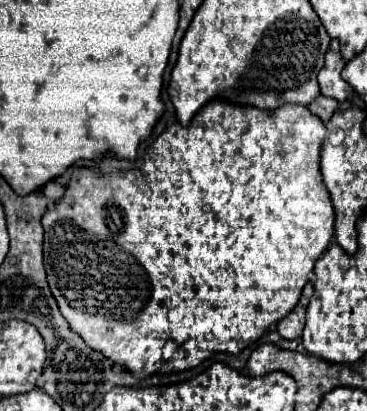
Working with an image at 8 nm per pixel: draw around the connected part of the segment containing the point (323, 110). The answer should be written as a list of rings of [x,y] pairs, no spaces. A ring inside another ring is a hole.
[[[318,95],[312,103],[310,103],[310,111],[314,113],[314,115],[318,115],[320,119],[322,119],[322,123],[328,123],[328,119],[332,117],[332,113],[334,113],[334,109],[338,107],[338,101],[334,101],[334,99],[330,99],[330,97],[324,97],[324,95]]]

